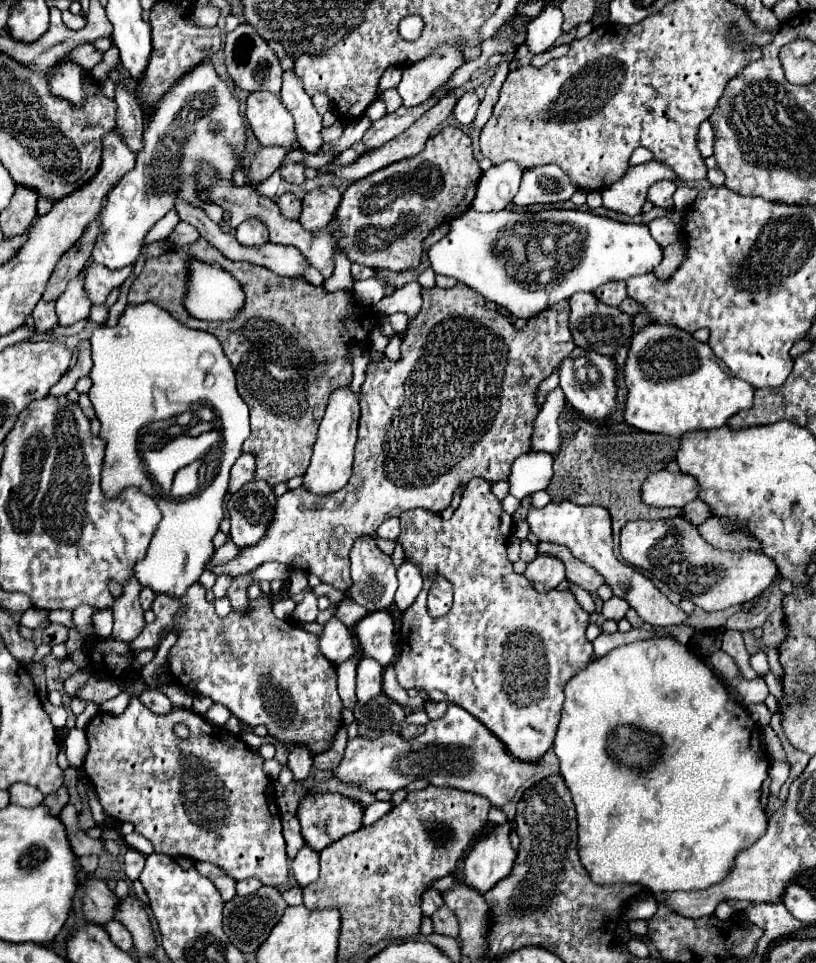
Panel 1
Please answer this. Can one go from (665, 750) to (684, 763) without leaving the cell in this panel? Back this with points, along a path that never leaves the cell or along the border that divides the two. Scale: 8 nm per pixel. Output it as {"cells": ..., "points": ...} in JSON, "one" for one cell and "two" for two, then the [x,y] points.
{"cells":"one","points":[[671,763]]}

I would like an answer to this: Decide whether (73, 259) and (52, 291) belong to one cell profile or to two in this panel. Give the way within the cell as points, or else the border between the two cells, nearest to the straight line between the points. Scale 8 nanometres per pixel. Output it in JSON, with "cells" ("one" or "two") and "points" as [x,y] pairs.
{"cells":"one","points":[[69,260]]}

